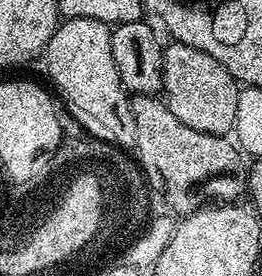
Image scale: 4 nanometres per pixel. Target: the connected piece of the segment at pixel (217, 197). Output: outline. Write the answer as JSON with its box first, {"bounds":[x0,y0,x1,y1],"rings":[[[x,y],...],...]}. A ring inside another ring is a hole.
{"bounds":[130,94,244,217],"rings":[[[131,94],[130,108],[132,121],[136,121],[136,141],[133,150],[138,151],[137,165],[141,167],[145,182],[162,194],[163,201],[175,211],[173,212],[175,216],[185,217],[207,205],[232,203],[241,200],[241,195],[243,198],[244,163],[242,167],[242,159],[238,156],[239,148],[237,146],[234,148],[229,143],[231,141],[229,138],[200,133],[200,129],[191,129],[167,109],[161,98],[152,95]]]}

